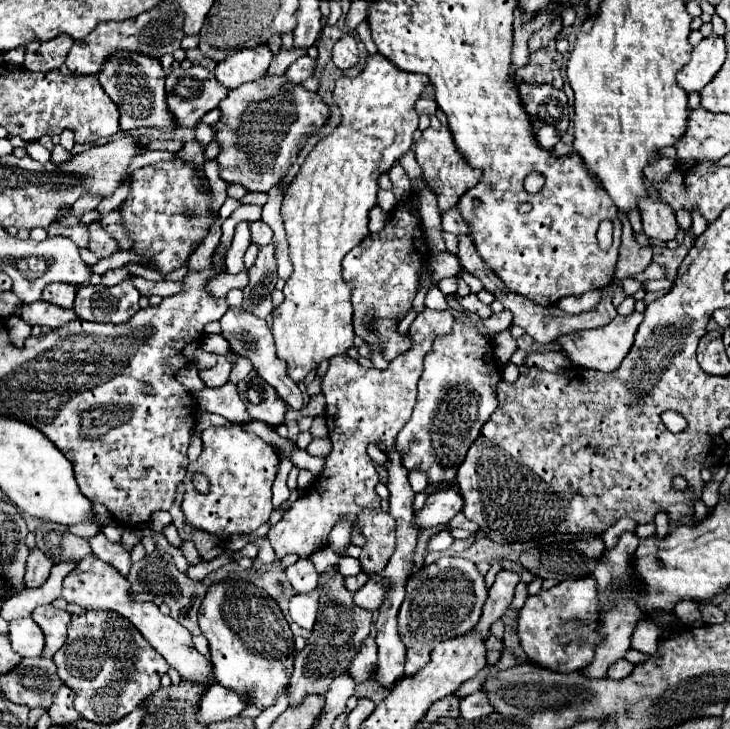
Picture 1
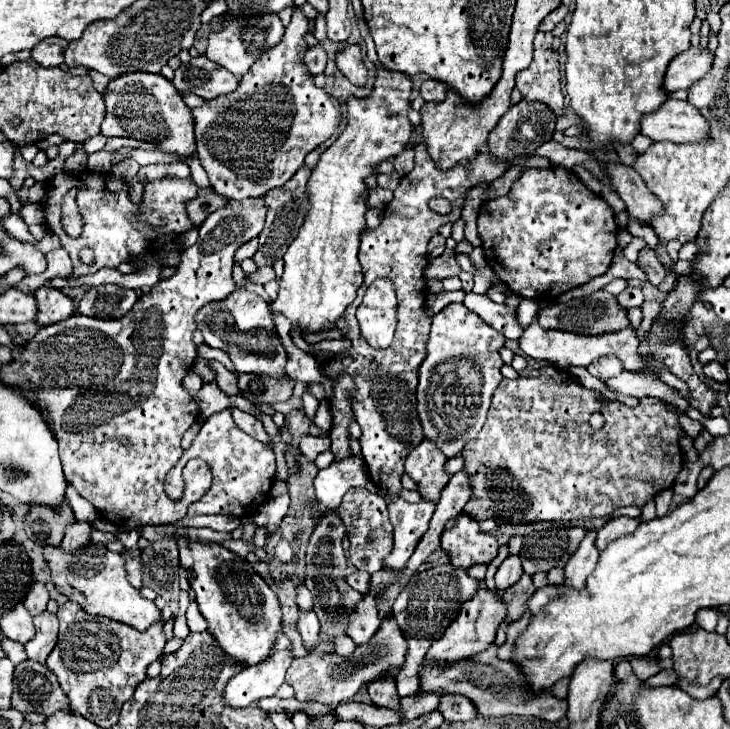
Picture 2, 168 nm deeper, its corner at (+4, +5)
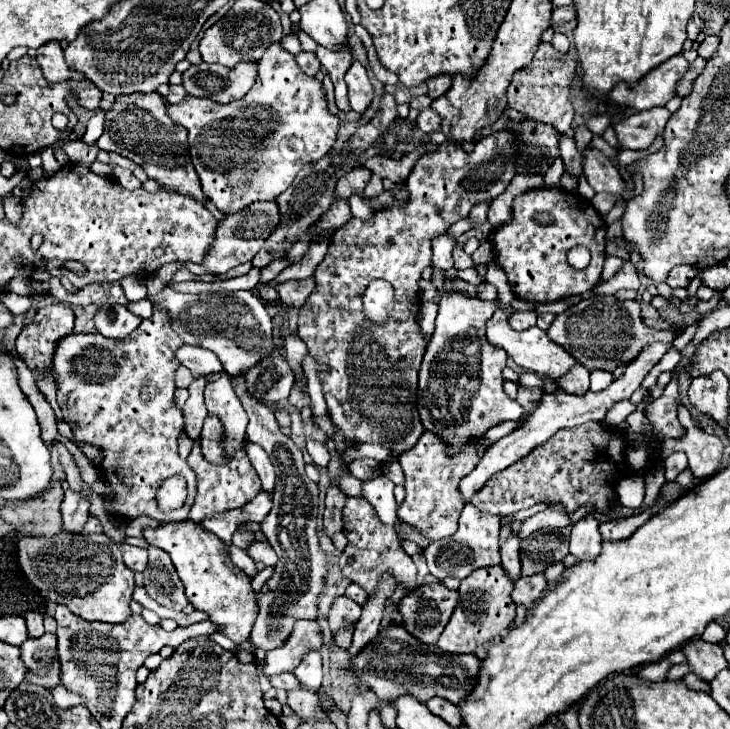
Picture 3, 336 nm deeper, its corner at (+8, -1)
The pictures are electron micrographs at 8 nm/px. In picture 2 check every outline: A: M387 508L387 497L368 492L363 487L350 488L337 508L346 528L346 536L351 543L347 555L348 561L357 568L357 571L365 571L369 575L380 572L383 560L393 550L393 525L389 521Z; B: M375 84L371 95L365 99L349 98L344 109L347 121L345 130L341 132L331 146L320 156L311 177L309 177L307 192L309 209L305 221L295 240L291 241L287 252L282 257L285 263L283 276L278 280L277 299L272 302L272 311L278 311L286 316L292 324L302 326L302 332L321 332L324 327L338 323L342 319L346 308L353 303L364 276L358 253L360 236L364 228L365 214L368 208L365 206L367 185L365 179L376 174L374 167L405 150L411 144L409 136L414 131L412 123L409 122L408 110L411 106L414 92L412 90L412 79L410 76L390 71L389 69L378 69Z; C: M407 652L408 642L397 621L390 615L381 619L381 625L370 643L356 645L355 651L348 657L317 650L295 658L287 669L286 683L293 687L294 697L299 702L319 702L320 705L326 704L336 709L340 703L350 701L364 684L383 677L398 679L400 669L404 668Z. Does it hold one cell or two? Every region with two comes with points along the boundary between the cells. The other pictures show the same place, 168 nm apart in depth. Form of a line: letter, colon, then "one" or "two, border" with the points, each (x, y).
A: one
B: one
C: one

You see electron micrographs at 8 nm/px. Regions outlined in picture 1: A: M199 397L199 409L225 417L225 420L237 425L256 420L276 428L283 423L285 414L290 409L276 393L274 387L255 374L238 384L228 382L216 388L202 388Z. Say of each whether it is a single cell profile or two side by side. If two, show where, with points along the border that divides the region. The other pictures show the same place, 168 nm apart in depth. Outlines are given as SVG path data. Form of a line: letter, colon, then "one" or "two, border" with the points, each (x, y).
A: two, border (238, 384), (237, 394), (245, 404), (245, 410), (251, 420)

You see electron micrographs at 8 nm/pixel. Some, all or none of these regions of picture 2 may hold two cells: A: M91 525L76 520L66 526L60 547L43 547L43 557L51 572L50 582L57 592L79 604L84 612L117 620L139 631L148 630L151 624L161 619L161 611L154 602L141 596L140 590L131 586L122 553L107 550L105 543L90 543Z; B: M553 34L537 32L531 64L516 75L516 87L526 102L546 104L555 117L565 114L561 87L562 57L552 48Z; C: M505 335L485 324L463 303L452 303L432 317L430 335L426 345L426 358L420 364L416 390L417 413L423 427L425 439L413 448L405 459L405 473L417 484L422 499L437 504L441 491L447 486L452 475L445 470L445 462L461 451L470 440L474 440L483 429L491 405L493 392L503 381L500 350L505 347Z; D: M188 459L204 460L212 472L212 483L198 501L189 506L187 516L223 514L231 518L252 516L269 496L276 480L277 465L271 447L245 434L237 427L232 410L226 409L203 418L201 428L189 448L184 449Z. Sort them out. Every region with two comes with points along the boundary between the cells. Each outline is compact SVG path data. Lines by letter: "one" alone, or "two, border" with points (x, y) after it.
A: two, border (89, 543), (86, 542), (81, 547), (72, 551), (66, 551), (59, 547)
B: one
C: two, border (425, 438), (432, 439), (435, 445), (448, 457)
D: one

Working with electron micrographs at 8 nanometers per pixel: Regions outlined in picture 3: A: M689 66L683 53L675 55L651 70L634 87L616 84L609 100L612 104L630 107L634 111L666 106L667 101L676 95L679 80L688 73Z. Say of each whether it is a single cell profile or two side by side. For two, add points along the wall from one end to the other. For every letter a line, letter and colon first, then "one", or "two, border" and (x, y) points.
A: one

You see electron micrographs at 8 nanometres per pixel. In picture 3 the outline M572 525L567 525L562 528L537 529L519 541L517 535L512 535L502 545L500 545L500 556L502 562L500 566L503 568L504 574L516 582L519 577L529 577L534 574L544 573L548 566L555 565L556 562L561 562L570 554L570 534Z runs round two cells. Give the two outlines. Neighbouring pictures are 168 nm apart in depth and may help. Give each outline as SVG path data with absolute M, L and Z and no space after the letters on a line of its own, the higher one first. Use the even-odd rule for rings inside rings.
M572 525L537 529L520 541L520 577L544 573L548 566L561 562L570 554Z
M512 535L502 545L500 545L500 556L502 562L500 566L503 568L504 574L516 582L520 577L521 563L520 563L520 541L517 535Z

